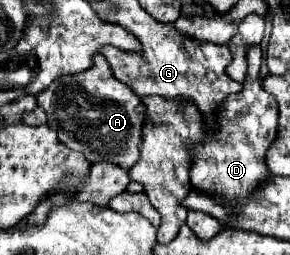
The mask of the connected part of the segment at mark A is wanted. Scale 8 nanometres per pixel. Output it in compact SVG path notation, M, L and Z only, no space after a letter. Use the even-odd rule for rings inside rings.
M95 55L91 71L53 81L37 95L37 101L47 111L47 125L57 131L59 141L69 149L83 153L91 163L109 161L123 169L131 169L139 159L145 107L125 83L113 77L103 55Z

